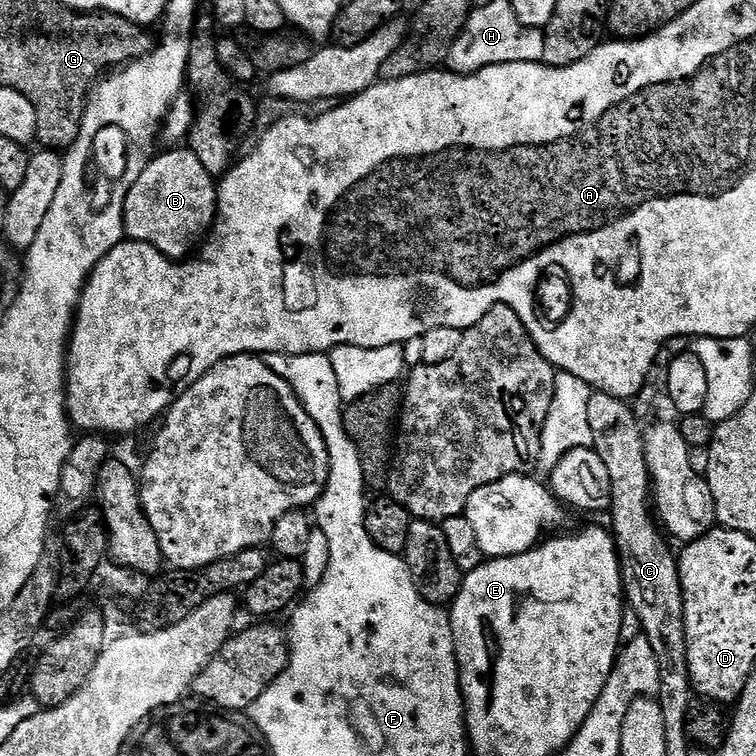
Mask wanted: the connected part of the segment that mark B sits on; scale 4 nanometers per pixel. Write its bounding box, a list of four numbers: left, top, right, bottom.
[124,146,217,262]

